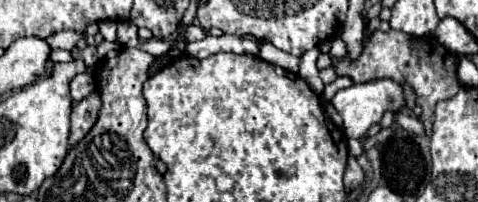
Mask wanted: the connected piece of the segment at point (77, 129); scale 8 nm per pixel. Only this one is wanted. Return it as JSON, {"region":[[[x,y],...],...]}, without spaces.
{"region":[[[98,93],[88,95],[80,103],[72,107],[72,129],[70,129],[70,145],[76,145],[96,123],[100,109],[100,97]]]}

